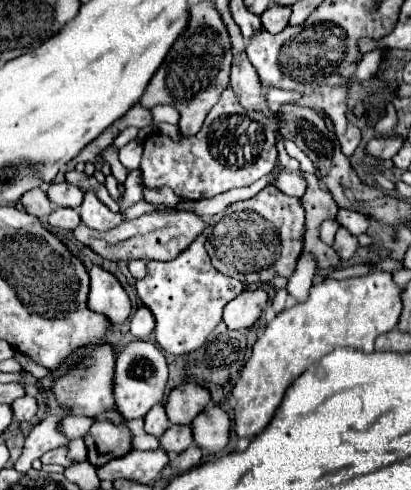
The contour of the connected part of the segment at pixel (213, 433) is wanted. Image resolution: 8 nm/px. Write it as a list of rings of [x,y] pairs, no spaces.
[[[210,405],[194,419],[190,427],[194,433],[194,443],[208,453],[220,453],[228,445],[230,417],[220,405]]]

